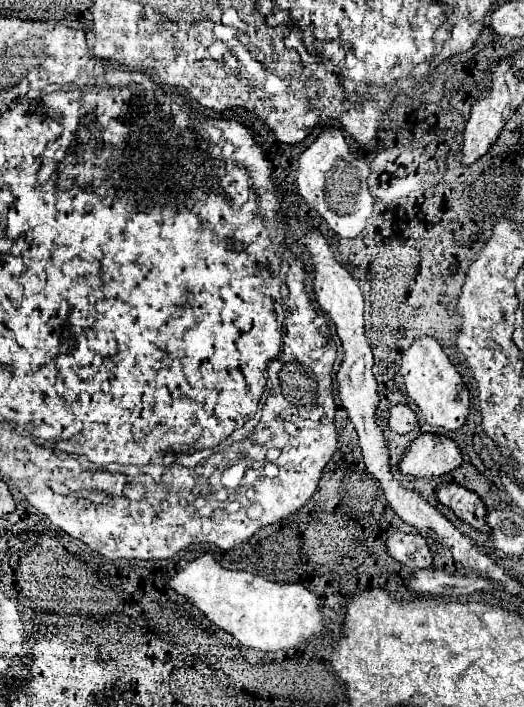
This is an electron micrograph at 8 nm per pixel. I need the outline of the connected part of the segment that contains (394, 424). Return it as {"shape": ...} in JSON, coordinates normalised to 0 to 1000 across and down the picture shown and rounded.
{"shape":[[[744,571],[740,577],[740,603],[760,614],[779,614],[794,605],[794,586],[775,571]]]}

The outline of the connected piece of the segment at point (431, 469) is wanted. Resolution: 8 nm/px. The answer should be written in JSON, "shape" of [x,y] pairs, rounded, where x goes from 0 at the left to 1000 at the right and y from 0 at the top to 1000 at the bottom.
{"shape":[[[805,614],[775,631],[760,659],[771,670],[817,676],[844,673],[866,665],[878,653],[878,634],[866,622],[836,614]]]}

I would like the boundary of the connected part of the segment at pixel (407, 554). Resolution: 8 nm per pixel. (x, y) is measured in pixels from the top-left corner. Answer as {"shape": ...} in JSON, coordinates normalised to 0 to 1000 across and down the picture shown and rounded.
{"shape":[[[748,752],[733,767],[740,784],[756,789],[763,798],[786,806],[805,806],[824,798],[824,784],[817,778],[813,764],[802,755]]]}

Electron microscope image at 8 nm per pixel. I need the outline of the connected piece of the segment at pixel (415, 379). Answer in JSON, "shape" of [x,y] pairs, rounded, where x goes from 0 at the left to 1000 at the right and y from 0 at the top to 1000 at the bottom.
{"shape":[[[802,475],[790,481],[790,487],[782,487],[782,492],[767,495],[760,521],[779,560],[794,569],[794,574],[802,574],[809,594],[821,597],[824,603],[866,608],[878,605],[882,597],[889,594],[897,563],[893,563],[893,549],[882,540],[882,532],[866,521],[866,515],[859,515],[859,509],[855,515],[847,515],[847,506],[851,501],[836,487],[836,481],[828,481],[824,475]]]}

